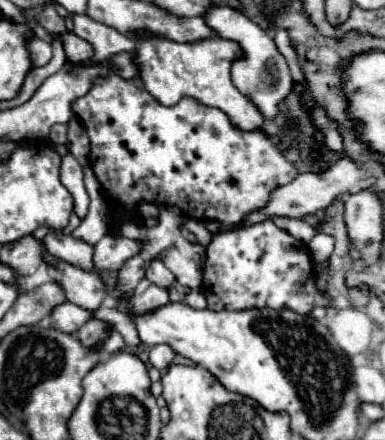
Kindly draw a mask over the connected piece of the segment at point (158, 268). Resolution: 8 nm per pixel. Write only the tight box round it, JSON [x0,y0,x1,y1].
[146,258,174,286]

